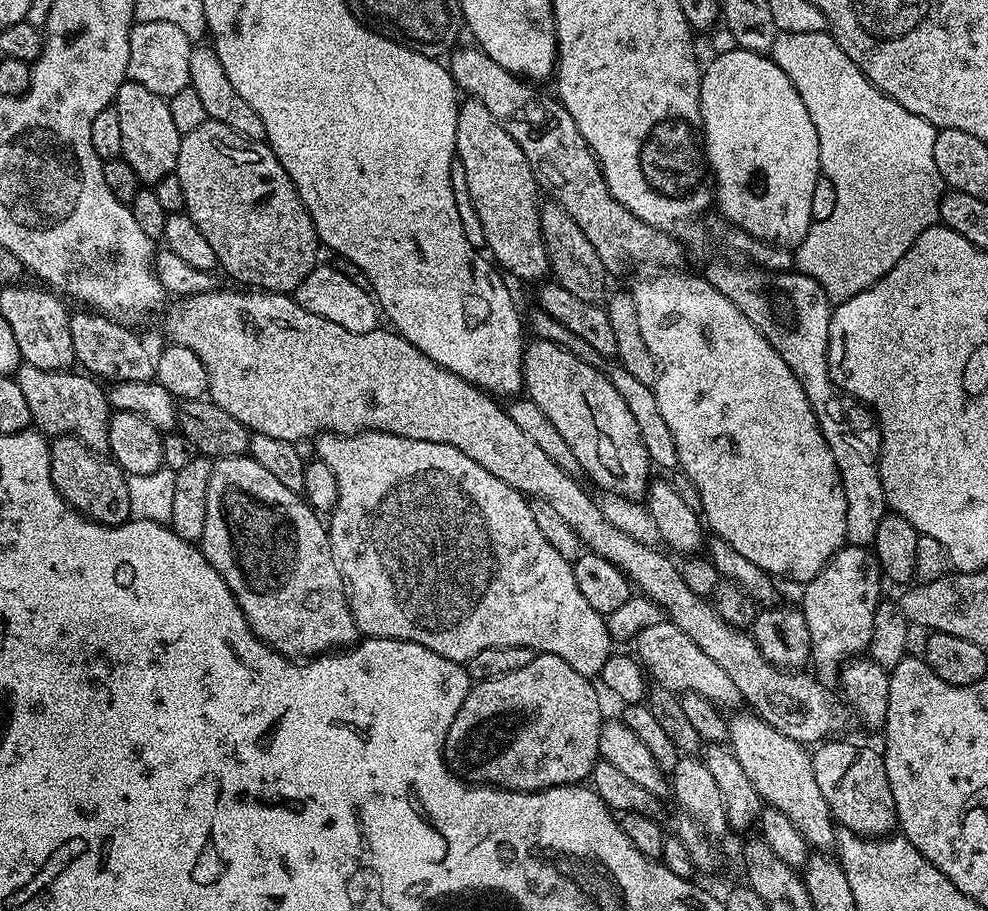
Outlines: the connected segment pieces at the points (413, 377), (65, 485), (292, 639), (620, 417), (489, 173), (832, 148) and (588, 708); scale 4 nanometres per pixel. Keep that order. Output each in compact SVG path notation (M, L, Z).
M217 290L181 299L177 308L167 309L164 332L171 343L186 346L186 350L194 350L194 354L202 358L202 366L206 366L208 375L210 400L236 418L249 433L301 442L311 441L322 432L333 432L339 436L389 432L418 442L438 442L462 450L466 458L474 458L478 466L486 466L494 478L502 478L502 482L514 486L514 490L551 505L566 525L574 530L587 551L606 558L606 562L614 562L614 566L618 566L618 570L622 570L643 595L653 600L664 611L665 617L676 624L696 648L702 650L702 654L714 658L714 662L726 670L726 678L730 678L732 688L740 691L741 698L752 707L749 709L774 726L774 730L805 746L815 745L831 733L828 732L832 728L829 689L815 675L808 673L807 676L804 670L776 668L762 656L743 627L727 624L707 604L708 600L703 595L686 586L680 577L677 561L672 561L671 555L662 556L655 552L655 547L630 538L630 534L622 534L618 526L610 526L599 503L595 499L592 501L591 494L579 484L581 481L550 462L550 457L539 446L534 446L534 442L530 442L530 438L526 438L514 422L510 422L507 411L499 408L496 405L499 403L489 393L426 358L426 354L406 342L395 330L351 332L326 318L318 318L318 314L310 314L310 310L302 310L291 295L263 290L236 291L240 292Z
M74 436L55 437L51 441L48 453L50 454L50 476L58 494L68 503L68 507L96 524L125 524L130 519L130 497L126 490L128 476L118 467L115 460L90 451Z
M251 455L226 457L217 459L213 463L212 473L210 474L210 490L206 494L206 530L202 530L202 538L198 541L198 547L204 553L206 562L210 562L210 566L214 566L214 570L218 570L218 574L222 574L226 586L230 586L246 622L252 628L252 633L263 644L273 648L275 652L282 654L287 660L303 662L325 654L331 654L337 650L347 649L357 643L356 623L348 605L348 596L344 592L344 580L340 577L340 569L336 567L336 560L332 556L332 547L328 541L325 521L321 519L308 501L302 498L299 491L282 486L282 482L278 482L278 478L274 478L274 474L270 474L270 470L266 470L266 466L262 466L252 459Z
M536 338L533 339L524 349L523 391L526 393L527 399L532 400L534 402L534 406L538 406L538 410L542 410L542 414L546 414L546 418L550 418L550 422L554 422L554 424L578 424L578 408L592 408L592 414L596 416L596 424L600 426L600 430L602 430L602 424L622 426L622 434L618 434L618 436L622 436L622 438L614 440L614 444L616 444L616 448L620 450L620 440L622 440L622 468L624 468L624 472L626 472L630 478L634 478L634 480L638 482L638 490L642 490L642 480L650 480L650 470L648 470L648 468L650 469L650 461L648 459L648 455L646 454L646 446L642 446L642 434L638 434L638 422L634 422L634 414L630 414L630 406L628 405L625 393L621 391L621 389L619 392L619 390L616 389L615 386L603 376L603 371L601 371L599 367L595 368L593 372L590 372L590 370L588 370L588 364L586 362L582 362L582 358L575 357L569 349L564 348L560 344L555 344L552 340L539 340Z
M471 98L460 105L456 123L456 160L458 167L466 172L467 203L472 204L476 211L476 220L484 231L491 259L509 277L543 281L550 269L540 229L541 201L536 200L538 177L526 154L522 154L522 146L506 134L504 127L490 110L486 110L486 106L482 106L482 102Z
M781 31L774 38L770 55L782 74L794 82L806 111L810 113L810 122L814 122L814 130L818 130L820 171L838 194L834 214L817 219L802 243L796 245L794 268L814 278L829 301L837 305L879 282L904 257L906 250L910 250L918 234L941 219L942 193L946 185L934 163L934 138L938 129L926 122L926 118L910 114L906 106L898 106L894 98L878 91L827 31Z
M549 652L533 655L532 660L526 662L526 666L522 666L522 670L513 670L511 674L502 674L502 678L490 678L473 683L468 689L454 722L450 722L450 730L446 734L446 742L444 743L444 763L452 769L455 775L467 783L503 788L509 792L543 792L545 788L576 786L587 781L592 775L593 766L600 759L598 738L602 723L600 696L592 684L595 683L589 677L578 674L578 670L574 670L574 666L570 666L570 662L566 662Z

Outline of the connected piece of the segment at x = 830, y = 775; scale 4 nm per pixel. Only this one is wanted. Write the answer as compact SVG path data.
M832 739L817 743L811 757L815 781L818 782L818 789L829 806L833 820L857 836L882 838L889 835L897 825L896 807L883 755L877 749L875 751L844 740Z

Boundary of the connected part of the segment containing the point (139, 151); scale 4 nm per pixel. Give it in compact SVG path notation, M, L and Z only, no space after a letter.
M125 79L124 84L118 86L114 106L118 110L118 126L122 126L120 155L126 162L130 162L134 174L138 174L141 185L154 186L162 178L173 175L178 162L182 134L170 119L167 99L154 94L154 90L146 90L146 86L138 82Z

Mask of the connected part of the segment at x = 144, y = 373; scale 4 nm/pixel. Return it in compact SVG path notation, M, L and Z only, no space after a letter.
M94 310L84 311L88 312L80 312L77 316L76 313L69 315L68 321L70 322L70 338L74 341L76 364L85 373L91 374L104 382L142 382L155 377L156 362L153 353L148 353L147 346L127 328L127 326L129 327L127 323L105 314L99 314Z

